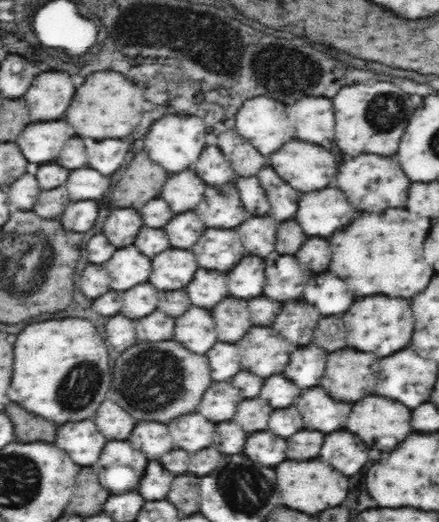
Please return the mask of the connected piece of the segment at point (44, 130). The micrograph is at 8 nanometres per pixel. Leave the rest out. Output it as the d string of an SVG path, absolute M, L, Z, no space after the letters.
M65 121L33 123L17 137L17 145L29 163L47 163L59 155L59 149L71 137L75 137L75 131Z

